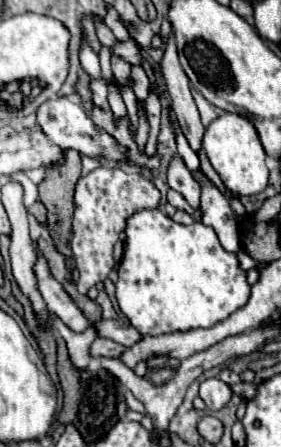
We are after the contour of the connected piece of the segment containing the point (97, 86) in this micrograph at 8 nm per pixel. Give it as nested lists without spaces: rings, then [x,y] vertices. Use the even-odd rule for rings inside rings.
[[[92,79],[92,83],[90,83],[90,89],[92,89],[92,95],[94,95],[94,105],[98,105],[98,107],[108,107],[108,101],[106,101],[106,83],[104,83],[104,79]]]

